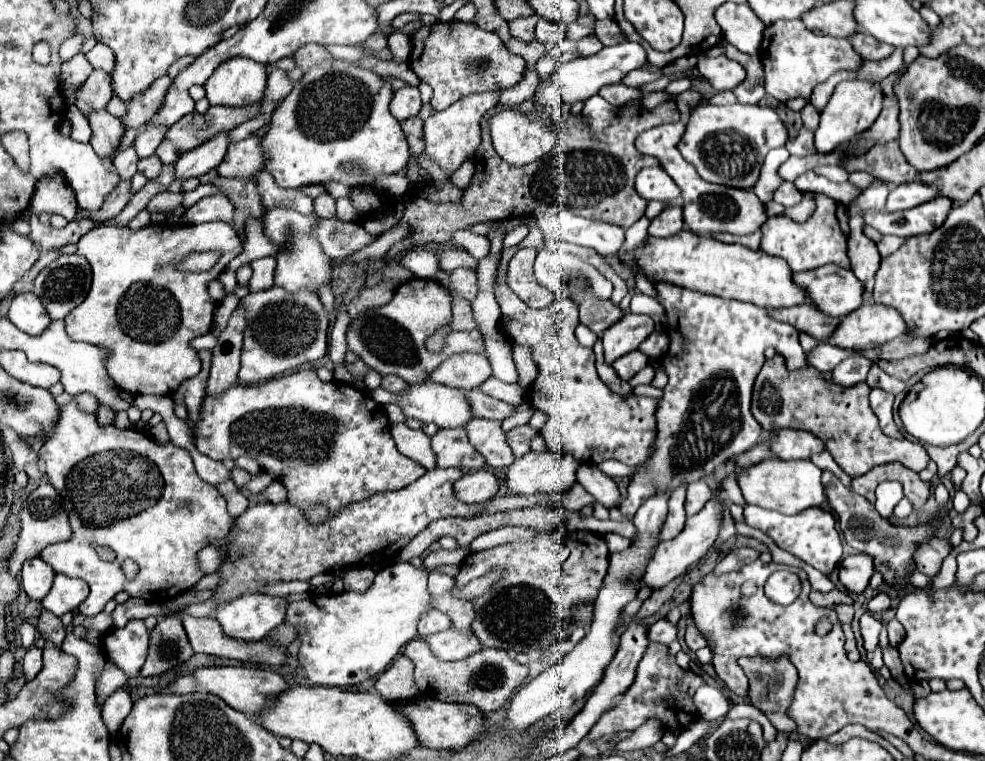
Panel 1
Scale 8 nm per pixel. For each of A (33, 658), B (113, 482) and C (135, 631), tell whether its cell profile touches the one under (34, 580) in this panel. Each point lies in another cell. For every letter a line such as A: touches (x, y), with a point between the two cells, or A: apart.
A: apart
B: touches (48, 564)
C: apart

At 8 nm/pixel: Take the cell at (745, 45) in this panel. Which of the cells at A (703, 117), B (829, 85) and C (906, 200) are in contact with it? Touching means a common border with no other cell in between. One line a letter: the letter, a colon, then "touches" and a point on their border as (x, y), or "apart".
A: apart
B: apart
C: apart

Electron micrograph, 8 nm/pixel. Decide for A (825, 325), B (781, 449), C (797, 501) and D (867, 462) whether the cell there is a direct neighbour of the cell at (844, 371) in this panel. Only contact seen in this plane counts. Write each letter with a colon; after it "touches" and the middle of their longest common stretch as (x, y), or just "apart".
A: apart
B: apart
C: apart
D: touches (847, 386)

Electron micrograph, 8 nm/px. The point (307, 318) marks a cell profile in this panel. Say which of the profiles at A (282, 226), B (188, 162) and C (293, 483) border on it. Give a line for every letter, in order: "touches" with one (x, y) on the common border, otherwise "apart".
A: touches (292, 291)
B: apart
C: touches (272, 377)

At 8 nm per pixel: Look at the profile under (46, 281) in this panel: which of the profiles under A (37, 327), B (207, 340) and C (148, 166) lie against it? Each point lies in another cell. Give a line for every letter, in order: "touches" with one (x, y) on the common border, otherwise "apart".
A: touches (43, 305)
B: apart
C: apart

